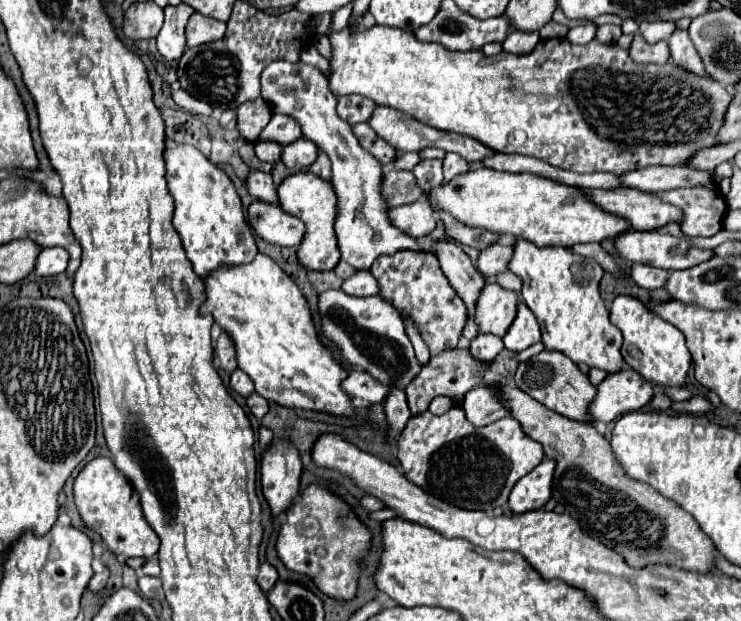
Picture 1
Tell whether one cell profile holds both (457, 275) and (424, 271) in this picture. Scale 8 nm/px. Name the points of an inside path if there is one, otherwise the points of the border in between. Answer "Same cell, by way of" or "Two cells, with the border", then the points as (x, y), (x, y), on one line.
Two cells, with the border (434, 253), (436, 263), (442, 268), (444, 275), (446, 275), (450, 285), (458, 293), (459, 298), (462, 298), (462, 301), (466, 304), (468, 314)

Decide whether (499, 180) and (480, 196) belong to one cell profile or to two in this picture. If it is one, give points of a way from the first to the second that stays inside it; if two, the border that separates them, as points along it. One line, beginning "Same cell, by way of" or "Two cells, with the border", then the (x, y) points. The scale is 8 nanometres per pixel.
Same cell, by way of (488, 188)

